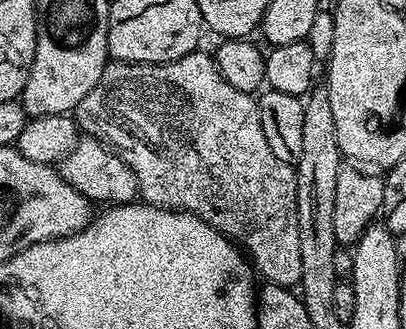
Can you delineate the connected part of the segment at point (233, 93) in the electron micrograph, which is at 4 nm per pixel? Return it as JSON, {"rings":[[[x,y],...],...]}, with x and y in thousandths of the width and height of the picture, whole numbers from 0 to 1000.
{"rings":[[[483,149],[456,173],[446,173],[424,191],[296,191],[291,185],[266,188],[264,207],[249,222],[249,246],[229,258],[219,283],[197,307],[195,322],[180,340],[180,359],[195,377],[197,401],[227,422],[244,422],[264,438],[286,471],[337,526],[342,553],[342,590],[350,614],[369,617],[374,629],[414,629],[421,641],[458,641],[466,653],[480,653],[495,672],[505,672],[525,696],[534,696],[576,733],[603,766],[621,815],[655,857],[680,860],[685,872],[709,878],[724,875],[741,842],[741,760],[739,711],[734,696],[732,641],[732,550],[727,547],[729,511],[714,495],[692,489],[663,453],[663,429],[653,429],[653,404],[643,392],[643,343],[626,286],[574,271],[554,234],[534,210],[527,176],[510,167],[500,149]]]}

